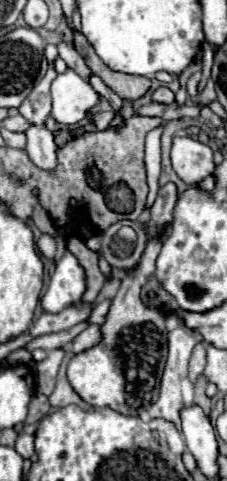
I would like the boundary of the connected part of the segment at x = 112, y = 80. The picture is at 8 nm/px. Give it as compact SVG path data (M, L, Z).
M75 32L75 48L83 56L89 70L95 76L99 76L113 92L117 92L121 96L121 100L135 102L135 100L139 100L141 96L145 96L149 92L151 80L147 80L143 76L127 76L127 74L121 74L121 72L111 72L99 60L99 56L95 56L95 50L91 48L91 44L87 44L87 40L81 32Z

